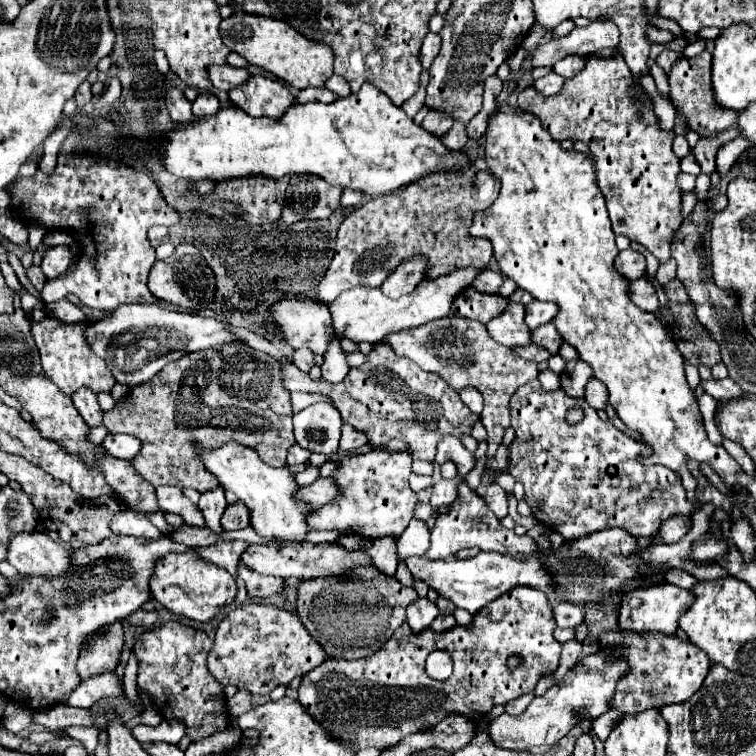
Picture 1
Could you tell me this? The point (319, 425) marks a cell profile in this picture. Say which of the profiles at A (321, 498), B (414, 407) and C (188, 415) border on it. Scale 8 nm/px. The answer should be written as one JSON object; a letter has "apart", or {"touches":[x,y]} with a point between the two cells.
{"A":"apart","B":{"touches":[339,413]},"C":{"touches":[293,428]}}

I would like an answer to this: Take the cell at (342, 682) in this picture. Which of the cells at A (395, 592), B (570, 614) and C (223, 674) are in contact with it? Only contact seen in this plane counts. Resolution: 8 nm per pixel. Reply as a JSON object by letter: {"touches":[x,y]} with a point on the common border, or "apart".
{"A":{"touches":[371,653]},"B":{"touches":[553,615]},"C":{"touches":[317,666]}}

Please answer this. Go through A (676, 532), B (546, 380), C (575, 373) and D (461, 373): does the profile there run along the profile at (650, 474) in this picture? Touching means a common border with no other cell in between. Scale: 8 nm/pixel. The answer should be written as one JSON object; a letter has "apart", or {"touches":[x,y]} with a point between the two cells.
{"A":{"touches":[669,517]},"B":{"touches":[544,388]},"C":{"touches":[569,395]},"D":{"touches":[513,395]}}

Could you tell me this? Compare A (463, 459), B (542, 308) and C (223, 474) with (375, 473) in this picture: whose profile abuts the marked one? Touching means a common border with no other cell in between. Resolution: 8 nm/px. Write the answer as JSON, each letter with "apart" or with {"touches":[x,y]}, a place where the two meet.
{"A":"apart","B":"apart","C":{"touches":[306,521]}}

